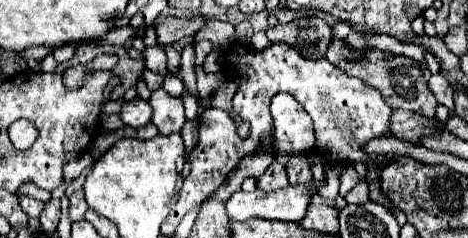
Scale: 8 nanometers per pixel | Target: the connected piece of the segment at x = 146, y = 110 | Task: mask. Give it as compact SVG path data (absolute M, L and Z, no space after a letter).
M134 97L132 101L126 101L124 107L122 107L122 113L120 113L122 121L130 127L144 127L146 123L150 123L152 119L152 107L148 101L140 99L140 97Z

